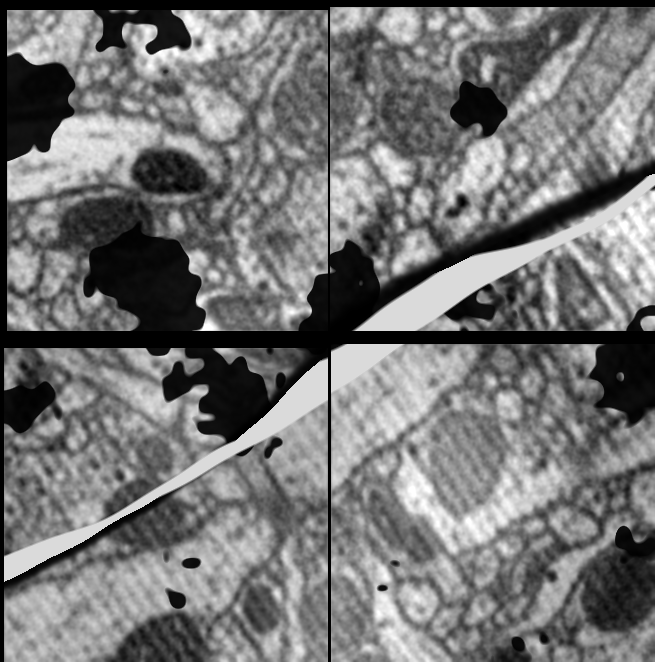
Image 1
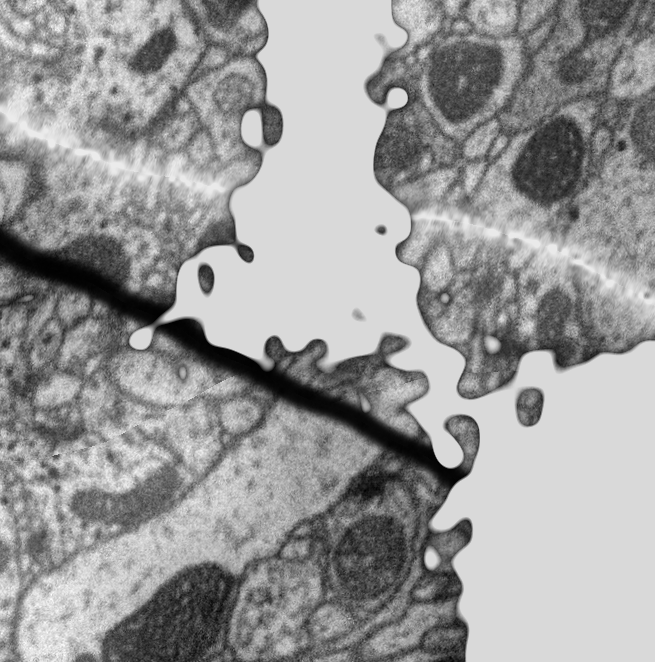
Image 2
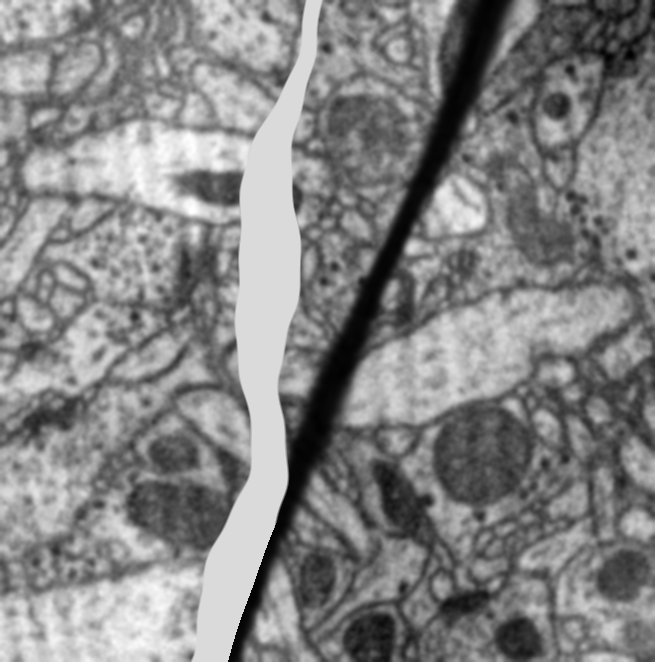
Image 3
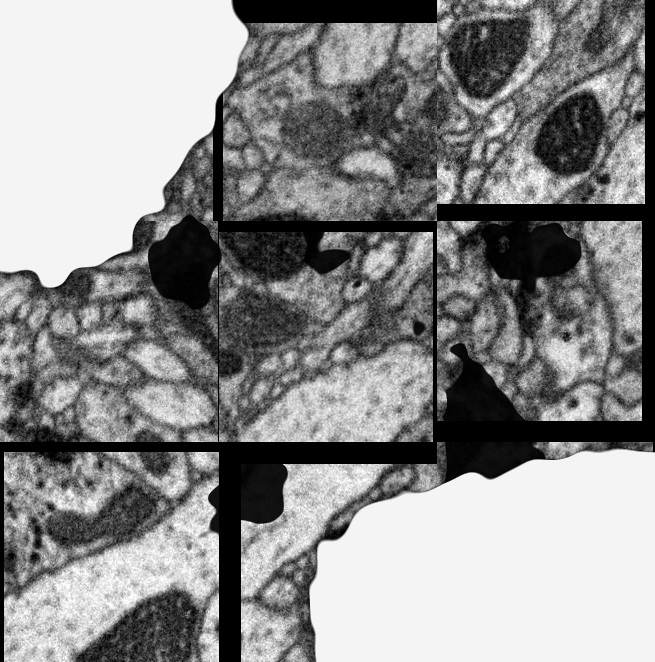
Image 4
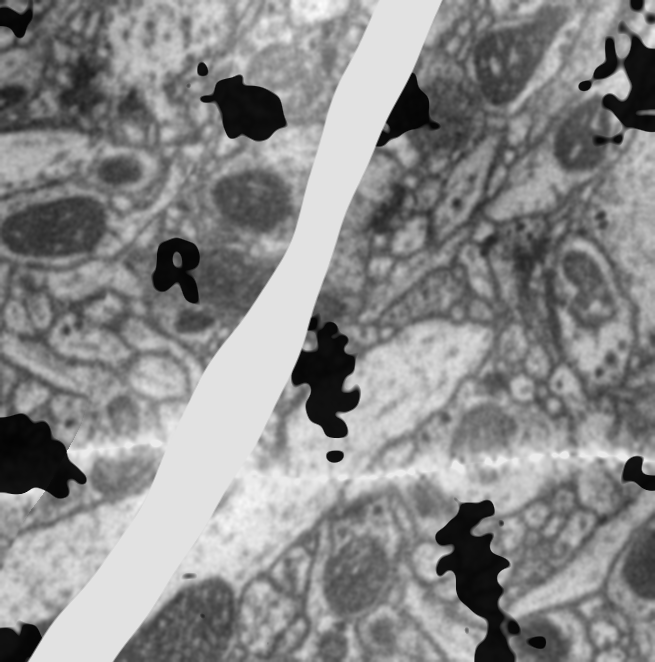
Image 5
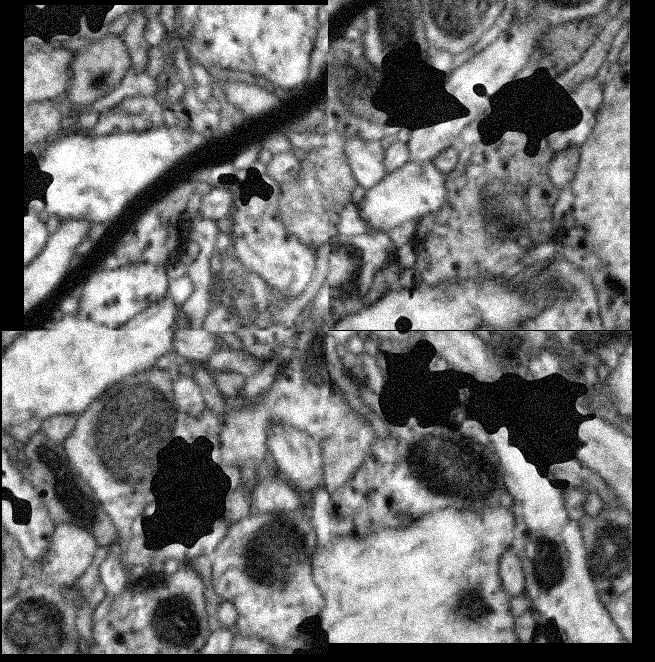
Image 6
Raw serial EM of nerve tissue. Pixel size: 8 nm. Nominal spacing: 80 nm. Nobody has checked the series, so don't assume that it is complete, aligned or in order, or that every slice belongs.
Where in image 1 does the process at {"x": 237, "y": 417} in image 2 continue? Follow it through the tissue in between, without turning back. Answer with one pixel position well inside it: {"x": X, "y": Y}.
{"x": 225, "y": 483}

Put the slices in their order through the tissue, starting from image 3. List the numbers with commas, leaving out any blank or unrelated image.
3, 6, 1, 5, 4, 2

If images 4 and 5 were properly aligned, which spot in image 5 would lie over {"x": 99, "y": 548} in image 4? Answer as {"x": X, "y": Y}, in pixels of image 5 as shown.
{"x": 88, "y": 506}

